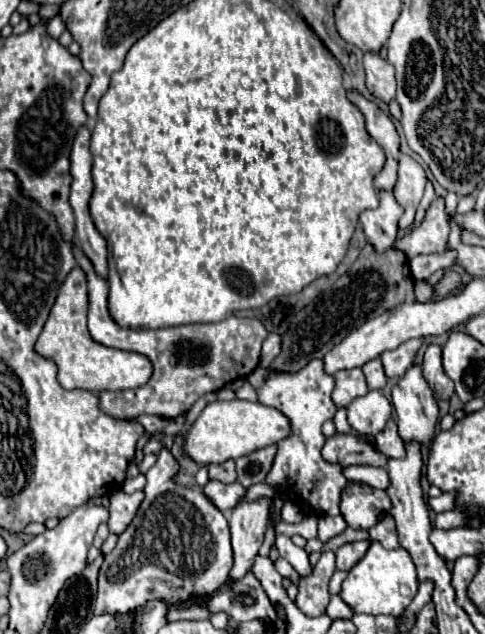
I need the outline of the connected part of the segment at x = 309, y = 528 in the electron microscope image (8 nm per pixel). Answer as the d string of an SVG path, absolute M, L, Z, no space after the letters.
M305 516L303 522L299 522L299 524L279 522L275 528L277 528L277 534L283 534L283 532L289 534L289 536L299 534L299 536L303 536L305 540L311 540L311 538L317 536L317 516Z

